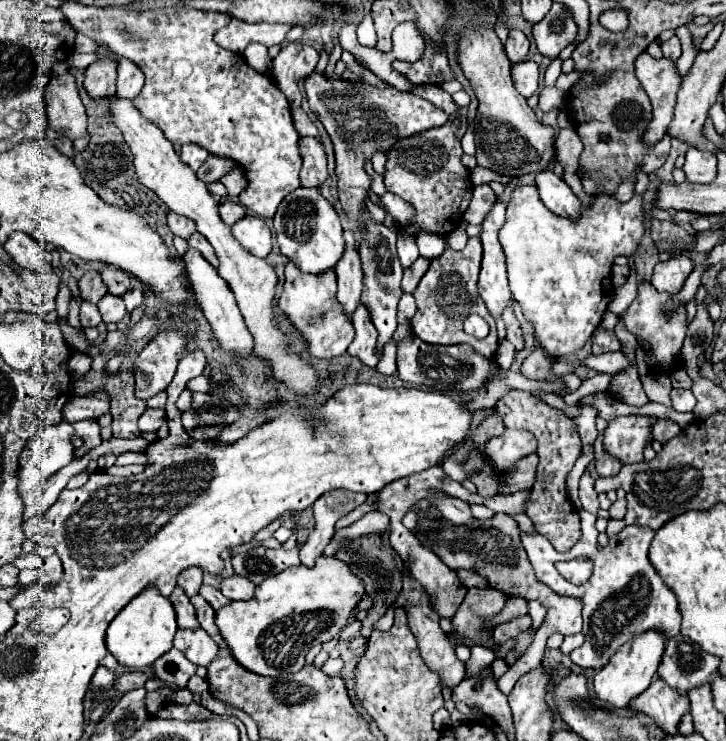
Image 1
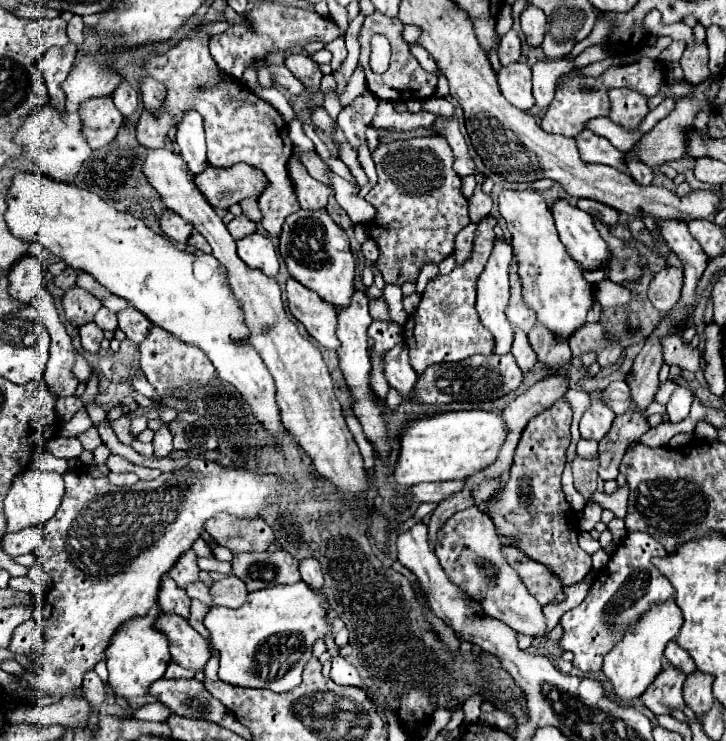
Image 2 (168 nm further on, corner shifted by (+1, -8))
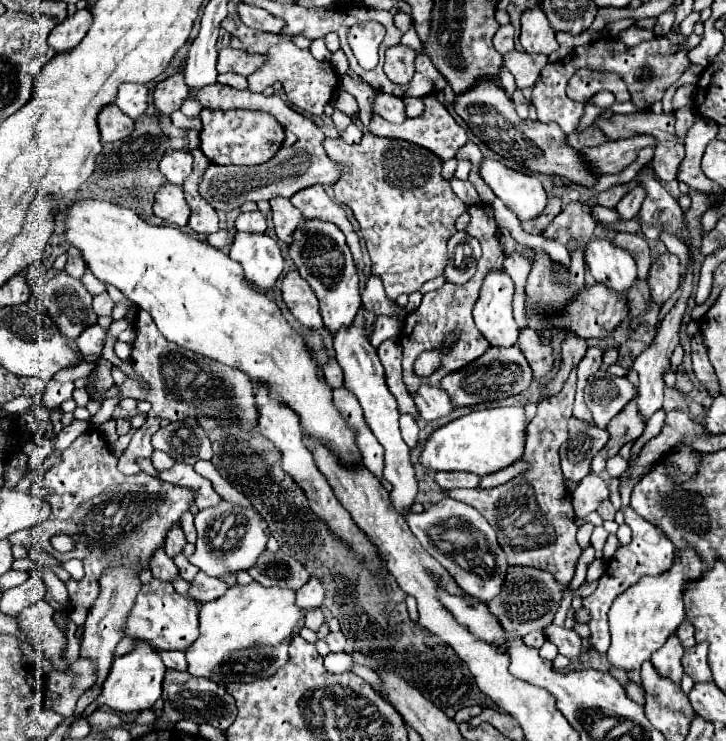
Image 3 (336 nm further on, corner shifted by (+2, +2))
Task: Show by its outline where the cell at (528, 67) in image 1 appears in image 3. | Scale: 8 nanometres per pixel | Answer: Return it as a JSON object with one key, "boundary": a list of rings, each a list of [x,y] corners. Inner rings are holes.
{"boundary":[[[513,50],[513,52],[507,52],[503,56],[503,64],[515,76],[517,88],[525,90],[537,82],[541,68],[547,64],[547,56]]]}

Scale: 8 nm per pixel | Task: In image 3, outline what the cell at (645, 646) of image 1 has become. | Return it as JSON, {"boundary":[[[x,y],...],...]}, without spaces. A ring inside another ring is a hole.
{"boundary":[[[677,550],[677,558],[671,570],[641,578],[635,586],[629,586],[619,598],[615,598],[609,610],[609,626],[611,626],[611,646],[607,650],[607,658],[613,666],[627,670],[639,670],[645,660],[651,658],[655,650],[659,650],[665,640],[679,628],[685,620],[685,602],[683,602],[683,586],[687,582],[695,582],[699,574],[703,574],[703,562],[695,550]]]}

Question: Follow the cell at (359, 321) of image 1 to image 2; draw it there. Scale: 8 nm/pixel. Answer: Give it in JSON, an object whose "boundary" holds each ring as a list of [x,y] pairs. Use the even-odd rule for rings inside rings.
{"boundary":[[[398,344],[394,348],[394,352],[386,352],[384,354],[384,376],[390,382],[390,386],[400,390],[400,394],[404,398],[412,400],[410,398],[410,390],[416,384],[416,372],[412,370],[412,366],[408,362],[406,344]]]}

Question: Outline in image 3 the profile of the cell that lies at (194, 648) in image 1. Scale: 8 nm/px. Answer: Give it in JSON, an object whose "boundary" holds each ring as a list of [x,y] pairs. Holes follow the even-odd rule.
{"boundary":[[[153,578],[149,584],[141,586],[135,598],[125,624],[125,636],[137,642],[147,642],[157,650],[187,650],[199,636],[197,612],[199,608],[191,598],[177,594],[169,582],[159,582],[157,578]]]}

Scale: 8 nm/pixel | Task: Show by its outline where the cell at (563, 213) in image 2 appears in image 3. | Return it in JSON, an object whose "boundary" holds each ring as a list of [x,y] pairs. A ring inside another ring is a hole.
{"boundary":[[[609,240],[589,242],[585,248],[585,262],[593,278],[617,294],[627,296],[627,292],[637,282],[635,260],[631,254],[613,246]]]}

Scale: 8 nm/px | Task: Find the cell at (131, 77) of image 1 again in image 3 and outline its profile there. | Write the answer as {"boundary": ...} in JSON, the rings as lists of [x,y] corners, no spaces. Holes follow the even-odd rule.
{"boundary":[[[121,84],[119,86],[119,94],[115,104],[121,108],[121,112],[125,112],[129,118],[137,120],[139,116],[145,114],[147,106],[149,106],[149,96],[147,96],[147,88],[143,84]]]}

